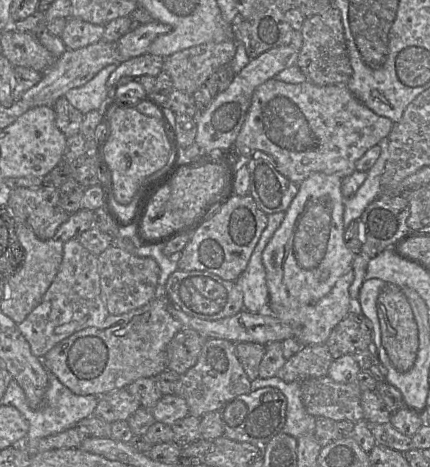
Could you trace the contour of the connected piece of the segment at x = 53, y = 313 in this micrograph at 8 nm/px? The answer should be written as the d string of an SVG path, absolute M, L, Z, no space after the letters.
M71 239L64 243L59 270L42 301L17 325L31 352L42 360L57 343L75 332L100 325L108 315L102 299L98 257L85 249L78 239Z

